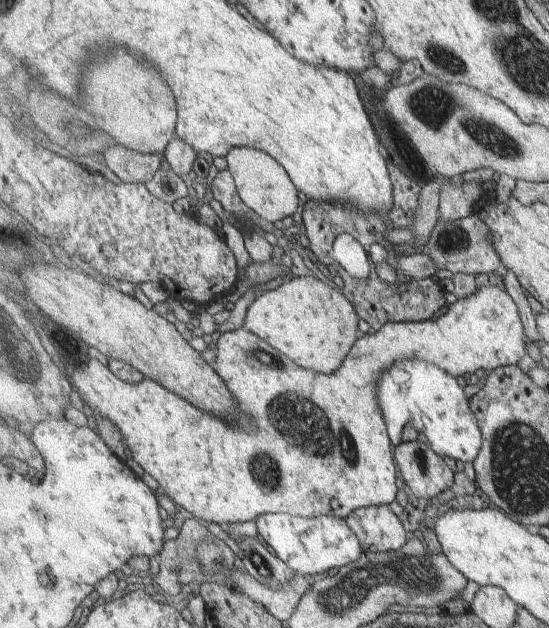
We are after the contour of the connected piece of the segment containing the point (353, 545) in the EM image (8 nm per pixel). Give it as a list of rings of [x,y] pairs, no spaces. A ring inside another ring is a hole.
[[[268,512],[263,515],[261,519],[254,521],[259,523],[261,529],[261,537],[267,539],[267,543],[271,547],[275,547],[277,555],[301,575],[323,575],[326,576],[329,571],[333,569],[341,570],[345,565],[355,563],[361,559],[361,555],[365,552],[361,547],[361,541],[357,537],[357,533],[349,527],[347,518],[340,518],[335,516],[321,516],[321,517],[303,517],[296,515],[289,515],[283,512]]]

